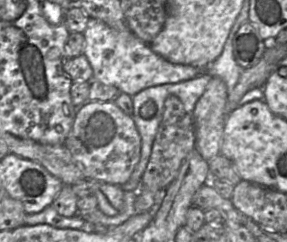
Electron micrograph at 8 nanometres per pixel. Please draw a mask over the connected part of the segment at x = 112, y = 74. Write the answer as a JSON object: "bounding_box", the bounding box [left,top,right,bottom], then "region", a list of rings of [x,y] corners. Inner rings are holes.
{"bounding_box":[83,18,206,96],"region":[[[95,18],[89,19],[83,35],[83,55],[92,67],[93,80],[113,85],[120,92],[130,96],[152,86],[178,83],[193,79],[200,74],[206,74],[206,71],[200,71],[193,66],[174,64],[165,60],[130,30],[117,30]]]}

